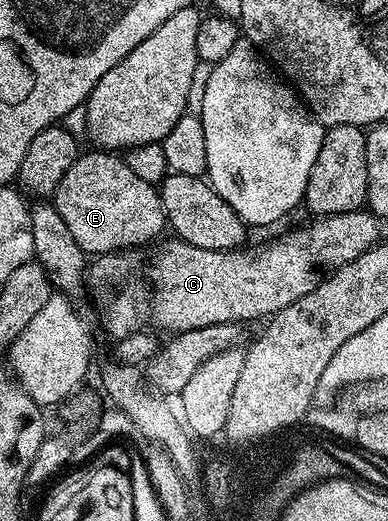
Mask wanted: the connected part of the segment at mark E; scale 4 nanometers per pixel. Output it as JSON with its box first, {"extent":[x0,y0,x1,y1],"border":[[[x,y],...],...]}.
{"extent":[54,151,166,255],"border":[[[95,151],[96,153],[84,153],[81,152],[79,156],[77,156],[76,162],[70,167],[70,171],[66,171],[66,175],[62,175],[62,183],[58,183],[58,187],[56,188],[56,192],[54,194],[54,204],[56,206],[56,210],[58,211],[58,215],[62,215],[62,219],[66,223],[66,227],[70,227],[70,235],[74,235],[74,239],[78,242],[78,247],[82,247],[82,251],[86,255],[99,255],[102,253],[114,253],[117,251],[128,251],[133,247],[140,247],[136,245],[144,245],[147,241],[152,241],[156,236],[159,235],[160,232],[165,232],[166,229],[166,218],[164,216],[164,208],[162,207],[162,199],[160,198],[160,190],[157,186],[151,185],[150,183],[146,183],[143,179],[138,179],[138,175],[134,175],[134,171],[130,171],[130,167],[126,167],[126,163],[124,162],[123,156],[117,155],[112,151]]]}

